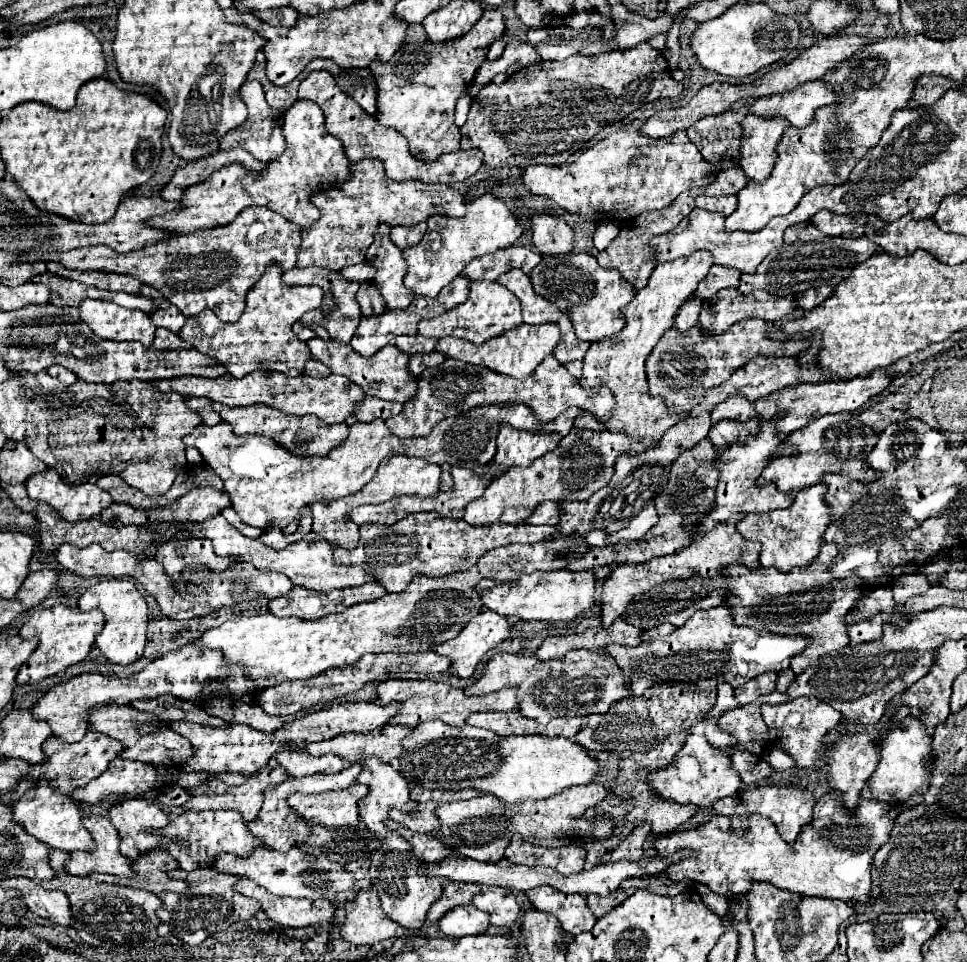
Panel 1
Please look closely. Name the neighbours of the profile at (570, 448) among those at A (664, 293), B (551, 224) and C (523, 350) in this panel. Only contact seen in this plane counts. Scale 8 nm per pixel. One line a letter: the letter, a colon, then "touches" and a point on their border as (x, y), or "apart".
A: touches (631, 436)
B: apart
C: apart

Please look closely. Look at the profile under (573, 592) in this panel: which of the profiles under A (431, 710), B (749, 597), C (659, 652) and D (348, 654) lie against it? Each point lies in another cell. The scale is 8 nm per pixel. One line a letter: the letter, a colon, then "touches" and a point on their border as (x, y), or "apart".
A: apart
B: apart
C: apart
D: touches (480, 597)

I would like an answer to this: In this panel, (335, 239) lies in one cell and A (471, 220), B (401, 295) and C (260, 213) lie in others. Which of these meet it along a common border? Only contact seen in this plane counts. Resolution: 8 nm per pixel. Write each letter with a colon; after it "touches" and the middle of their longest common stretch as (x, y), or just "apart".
A: touches (448, 215)
B: touches (373, 238)
C: touches (299, 246)

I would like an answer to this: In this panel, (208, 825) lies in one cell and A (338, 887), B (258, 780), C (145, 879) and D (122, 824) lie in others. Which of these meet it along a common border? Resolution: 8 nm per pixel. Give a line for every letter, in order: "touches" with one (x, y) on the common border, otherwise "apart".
A: touches (236, 855)
B: touches (218, 809)
C: touches (172, 856)
D: touches (164, 827)

